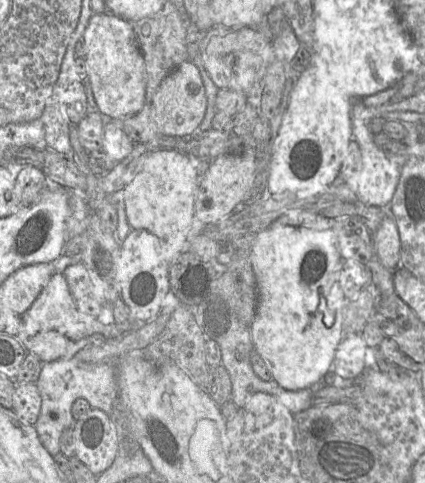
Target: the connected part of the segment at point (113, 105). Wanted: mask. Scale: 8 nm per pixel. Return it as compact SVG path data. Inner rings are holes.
M111 12L91 16L83 35L88 77L98 110L109 120L139 113L146 104L144 57L130 21Z

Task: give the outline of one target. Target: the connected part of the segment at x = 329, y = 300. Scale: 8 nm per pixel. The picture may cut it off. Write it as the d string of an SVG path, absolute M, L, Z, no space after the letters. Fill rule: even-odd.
M291 225L268 227L247 252L257 281L256 314L249 329L254 351L264 360L275 380L287 390L317 387L329 370L343 339L344 307L348 301L340 286L342 256L332 228L313 230Z

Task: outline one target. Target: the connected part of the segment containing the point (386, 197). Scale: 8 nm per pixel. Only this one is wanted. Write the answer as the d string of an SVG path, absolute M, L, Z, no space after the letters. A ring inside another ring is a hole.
M354 102L351 107L352 138L359 145L361 161L359 170L346 181L346 185L356 194L357 202L383 207L390 206L400 179L401 167L391 162L373 140L373 134L369 129L369 122L373 117L377 116L377 107L380 106L365 106L362 102Z

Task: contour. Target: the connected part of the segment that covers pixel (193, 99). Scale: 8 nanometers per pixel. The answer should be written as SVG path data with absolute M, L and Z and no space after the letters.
M193 61L183 62L162 80L151 101L151 108L154 122L164 135L190 137L198 130L205 116L207 98L200 71Z

